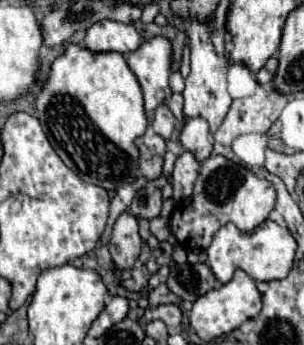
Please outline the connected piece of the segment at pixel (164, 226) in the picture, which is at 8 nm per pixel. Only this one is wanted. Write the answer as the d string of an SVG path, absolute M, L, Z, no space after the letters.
M162 217L152 219L152 221L150 221L150 231L152 231L152 235L154 235L158 241L166 241L168 235L170 235L168 219L162 219Z

